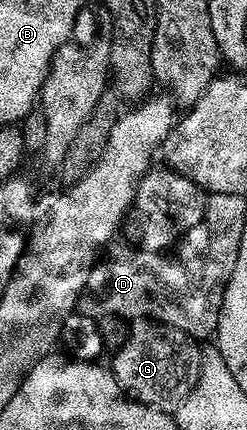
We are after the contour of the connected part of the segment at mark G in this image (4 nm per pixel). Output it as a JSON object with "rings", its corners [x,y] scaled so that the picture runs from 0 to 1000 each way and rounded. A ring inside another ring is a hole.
{"rings":[[[547,742],[514,765],[514,791],[457,819],[453,860],[494,907],[563,937],[595,937],[636,956],[700,960],[769,921],[818,863],[818,816],[806,800],[753,770],[713,765],[676,751],[636,751],[623,742]]]}

